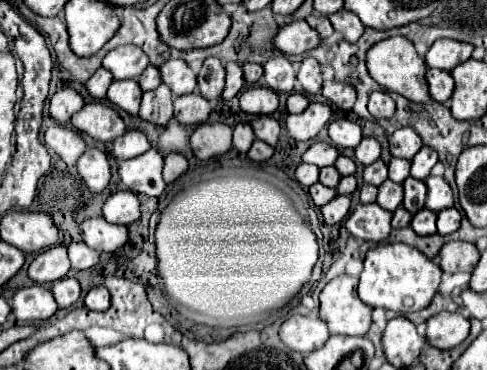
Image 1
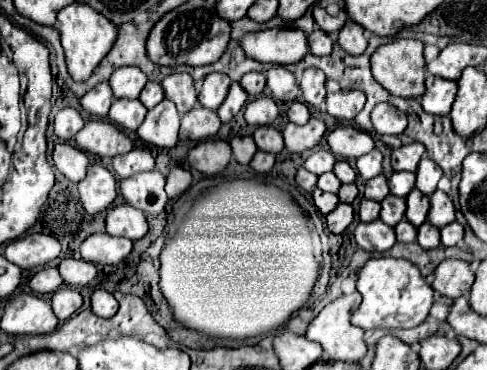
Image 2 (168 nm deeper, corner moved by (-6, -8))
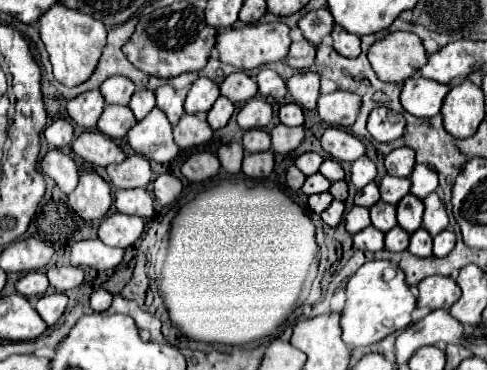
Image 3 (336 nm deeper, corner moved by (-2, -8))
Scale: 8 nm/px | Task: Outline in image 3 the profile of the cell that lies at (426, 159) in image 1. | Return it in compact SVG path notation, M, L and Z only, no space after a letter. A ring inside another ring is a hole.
M415 164L411 174L411 194L417 198L425 198L437 188L437 172L427 164Z

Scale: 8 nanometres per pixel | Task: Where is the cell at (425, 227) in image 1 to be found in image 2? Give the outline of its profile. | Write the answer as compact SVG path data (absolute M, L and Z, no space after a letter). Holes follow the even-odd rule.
M425 222L425 224L421 224L419 228L417 228L417 244L421 246L421 248L437 248L439 244L441 244L441 240L439 240L439 228L435 228L435 226L431 226L429 222Z

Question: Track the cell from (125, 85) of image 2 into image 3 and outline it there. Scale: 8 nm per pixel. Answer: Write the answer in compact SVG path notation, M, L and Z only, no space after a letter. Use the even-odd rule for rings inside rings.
M111 76L101 84L101 92L105 96L107 104L129 104L133 92L135 92L135 84L131 84L131 80L127 76Z

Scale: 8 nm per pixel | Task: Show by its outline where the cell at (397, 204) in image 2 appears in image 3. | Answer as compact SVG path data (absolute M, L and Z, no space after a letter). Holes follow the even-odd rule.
M379 200L375 206L371 206L371 224L381 230L381 232L389 232L393 226L397 226L397 208Z

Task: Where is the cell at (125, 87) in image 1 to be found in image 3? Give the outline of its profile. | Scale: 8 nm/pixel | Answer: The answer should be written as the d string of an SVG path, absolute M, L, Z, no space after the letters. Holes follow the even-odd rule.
M107 104L105 106L105 112L101 114L99 118L99 132L111 136L111 138L123 138L133 126L137 124L133 112L129 106L111 106Z

